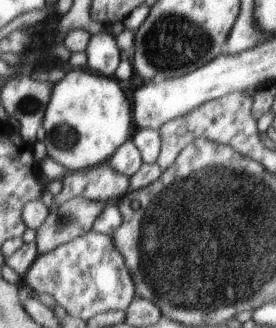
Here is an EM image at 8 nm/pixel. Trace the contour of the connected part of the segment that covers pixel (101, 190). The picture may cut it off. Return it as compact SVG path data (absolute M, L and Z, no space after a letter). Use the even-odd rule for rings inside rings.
M109 161L93 168L69 172L63 179L63 187L59 194L54 196L53 204L60 207L62 204L77 196L95 202L107 202L109 198L121 200L129 190L129 177L113 170Z

